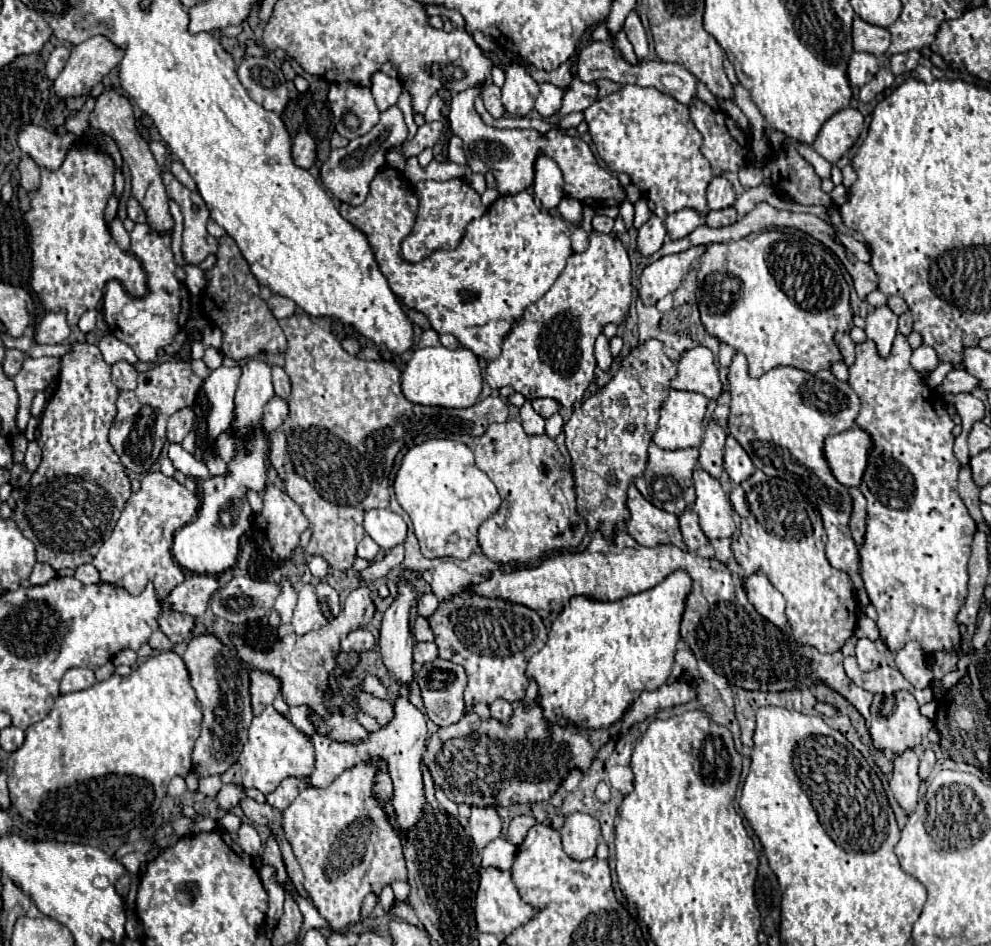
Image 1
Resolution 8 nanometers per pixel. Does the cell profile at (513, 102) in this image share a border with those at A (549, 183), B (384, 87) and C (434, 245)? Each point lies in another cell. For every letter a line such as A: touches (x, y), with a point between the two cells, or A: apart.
A: apart
B: apart
C: apart

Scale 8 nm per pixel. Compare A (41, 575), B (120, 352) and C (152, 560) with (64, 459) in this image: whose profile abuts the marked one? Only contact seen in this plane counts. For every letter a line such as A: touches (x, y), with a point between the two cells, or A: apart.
A: touches (47, 563)
B: touches (102, 356)
C: touches (112, 529)

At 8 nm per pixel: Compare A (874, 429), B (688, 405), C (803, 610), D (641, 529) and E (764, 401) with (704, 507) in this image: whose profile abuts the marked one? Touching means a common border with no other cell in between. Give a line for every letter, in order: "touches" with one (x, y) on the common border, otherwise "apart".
A: apart
B: apart
C: touches (731, 504)
D: apart
E: apart

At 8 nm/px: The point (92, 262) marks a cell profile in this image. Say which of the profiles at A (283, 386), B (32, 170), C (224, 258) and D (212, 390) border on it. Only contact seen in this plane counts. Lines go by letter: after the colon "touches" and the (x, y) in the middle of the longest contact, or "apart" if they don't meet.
A: apart
B: touches (39, 184)
C: apart
D: apart

